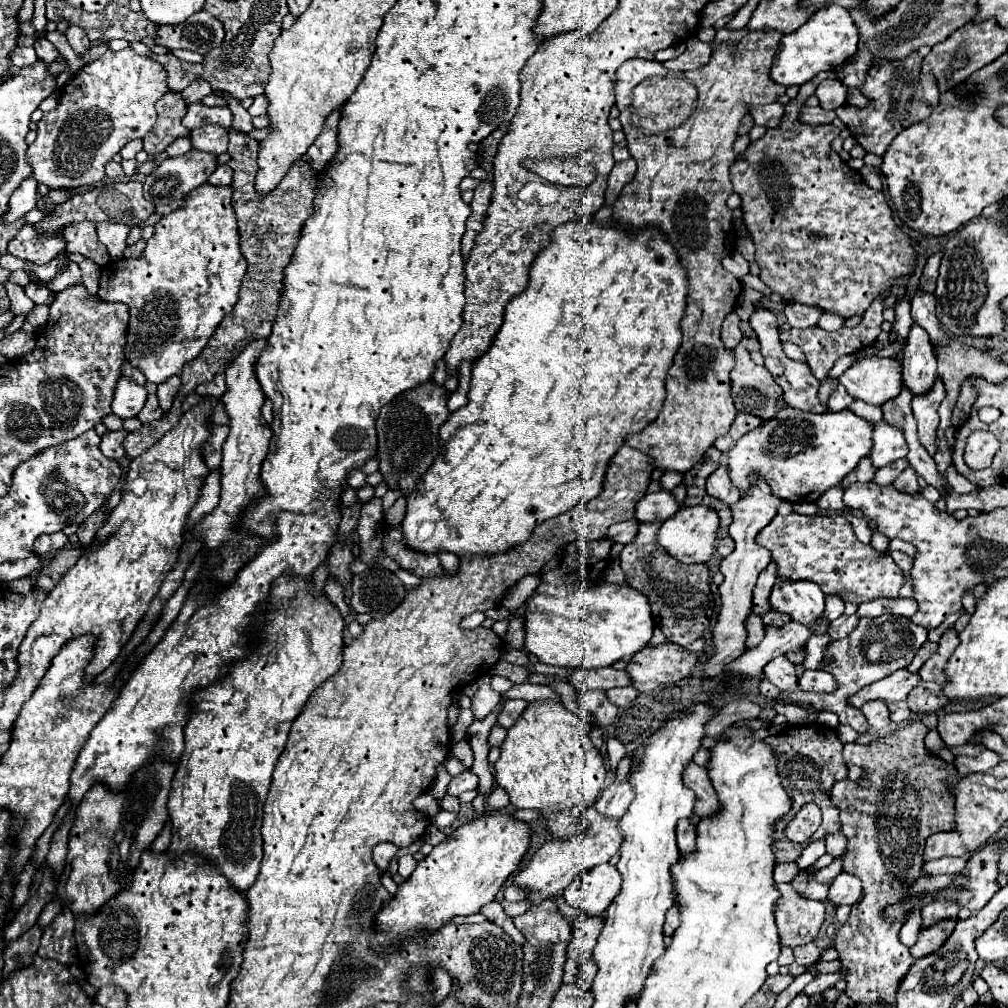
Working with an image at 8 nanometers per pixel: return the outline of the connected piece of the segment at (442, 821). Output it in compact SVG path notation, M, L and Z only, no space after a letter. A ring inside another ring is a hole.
M440 809L438 815L434 817L434 825L436 825L438 829L446 829L446 827L450 827L450 825L454 823L454 819L456 819L456 813L450 813L450 811Z

